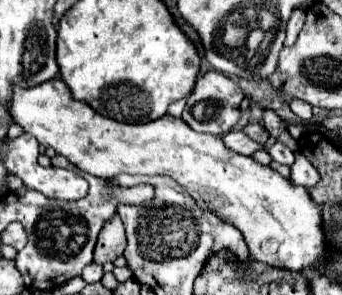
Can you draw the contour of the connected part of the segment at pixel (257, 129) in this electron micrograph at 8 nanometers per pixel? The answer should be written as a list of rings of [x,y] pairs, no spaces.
[[[250,122],[250,124],[244,128],[244,132],[250,134],[250,138],[256,138],[256,140],[262,142],[262,144],[264,144],[264,142],[268,140],[268,136],[270,136],[268,130],[266,130],[262,124],[258,124],[258,122]]]

